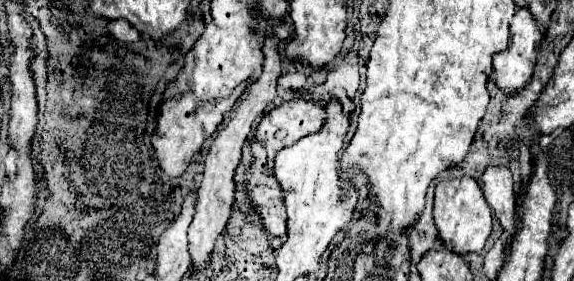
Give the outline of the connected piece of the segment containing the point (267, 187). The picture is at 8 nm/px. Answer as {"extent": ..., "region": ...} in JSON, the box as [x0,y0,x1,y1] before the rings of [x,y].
{"extent":[248,99,326,237],"region":[[[298,99],[298,101],[286,101],[278,107],[274,107],[270,113],[266,113],[262,117],[262,121],[258,123],[258,129],[256,129],[256,137],[254,137],[254,143],[252,143],[252,153],[254,153],[254,163],[252,163],[252,169],[248,173],[248,179],[250,179],[250,193],[248,197],[252,199],[254,207],[258,209],[262,221],[264,221],[264,227],[268,233],[280,237],[286,233],[286,205],[284,205],[284,193],[280,189],[280,183],[276,181],[272,169],[274,169],[274,157],[280,149],[296,143],[298,139],[310,135],[310,133],[316,133],[322,129],[326,121],[326,111],[324,107],[312,103],[312,101],[304,101],[304,99]]]}

